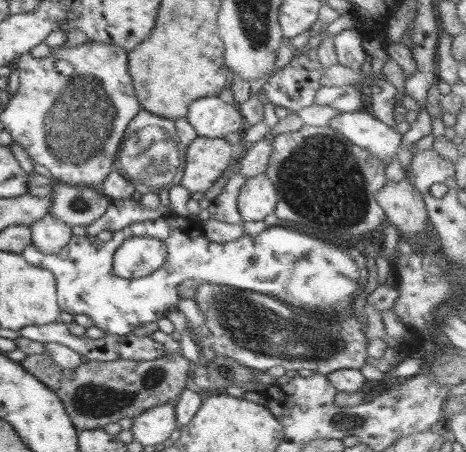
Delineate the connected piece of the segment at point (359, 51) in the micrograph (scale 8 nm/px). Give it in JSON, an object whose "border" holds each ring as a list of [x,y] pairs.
{"border":[[[357,28],[342,30],[333,37],[333,50],[339,64],[350,69],[361,68],[365,62],[362,38],[361,34],[357,34]]]}

